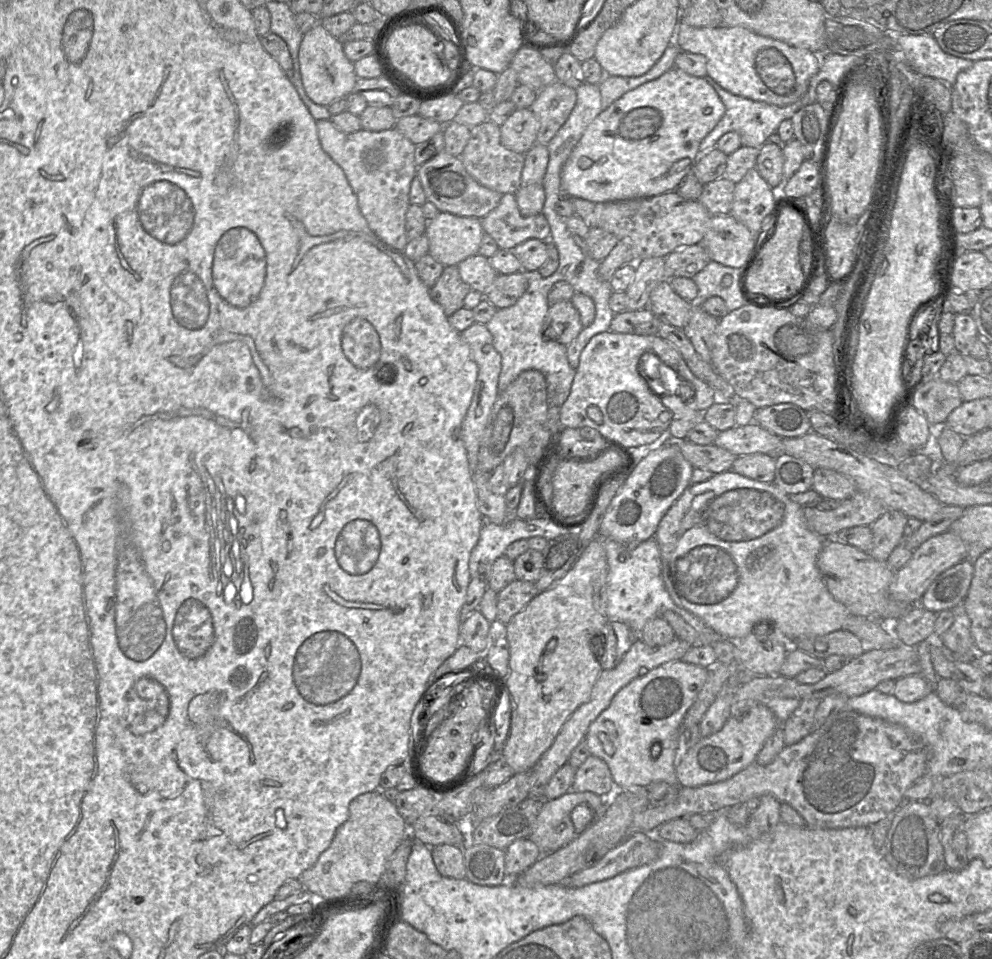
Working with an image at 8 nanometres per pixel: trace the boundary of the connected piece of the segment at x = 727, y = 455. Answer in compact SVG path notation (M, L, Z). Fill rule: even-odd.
M669 434L661 436L648 446L648 450L654 450L662 445L677 446L683 457L694 467L711 471L713 474L729 471L737 458L730 451L718 447L715 444L698 445L686 438L676 438Z

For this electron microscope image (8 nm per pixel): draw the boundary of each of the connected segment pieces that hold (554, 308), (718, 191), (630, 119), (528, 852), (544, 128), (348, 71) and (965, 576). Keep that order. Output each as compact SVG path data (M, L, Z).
M570 300L549 305L544 322L545 338L567 345L578 336L582 328L579 312Z
M724 177L703 184L698 201L710 215L728 215L732 209L735 184Z
M674 67L659 78L626 92L587 126L563 166L562 193L567 197L600 203L650 198L675 191L700 157L701 141L713 130L724 113L722 100L704 78L691 76Z
M529 838L515 840L505 849L505 873L507 880L523 873L541 856L541 850Z
M558 80L538 91L531 110L539 121L537 142L547 145L576 104L576 89Z
M320 22L303 35L299 49L299 63L306 94L316 104L327 107L353 92L358 79L354 62L345 55L343 42L331 35Z
M965 559L941 573L927 588L919 605L938 613L964 602L973 578L973 560Z

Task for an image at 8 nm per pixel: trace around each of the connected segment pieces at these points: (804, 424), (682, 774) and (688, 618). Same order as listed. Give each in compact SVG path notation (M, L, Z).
M792 403L757 408L753 422L779 437L799 437L812 430L807 412Z
M756 704L738 717L731 716L724 726L711 736L702 737L693 747L684 749L676 765L678 787L699 787L726 780L756 758L765 741L780 726L774 713L764 704Z
M655 538L643 541L633 549L625 549L612 539L604 539L604 548L608 563L606 614L609 621L626 624L638 639L647 621L659 617L664 610L671 610L695 629L704 645L727 639L673 601L664 584L660 549Z

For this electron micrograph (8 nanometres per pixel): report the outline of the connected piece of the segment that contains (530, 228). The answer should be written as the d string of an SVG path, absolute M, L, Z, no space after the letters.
M512 193L503 194L498 206L480 221L484 233L496 241L499 249L512 250L529 239L550 238L550 225L543 213L522 215Z

